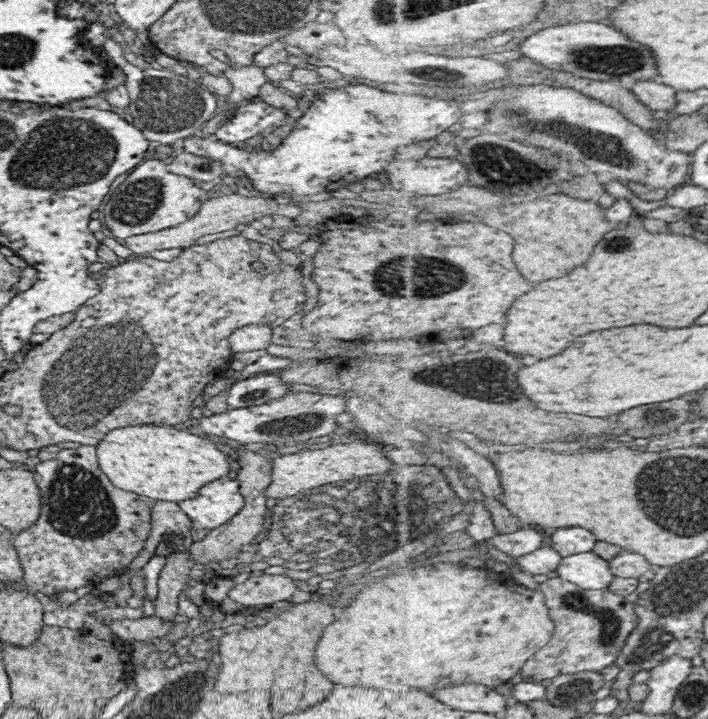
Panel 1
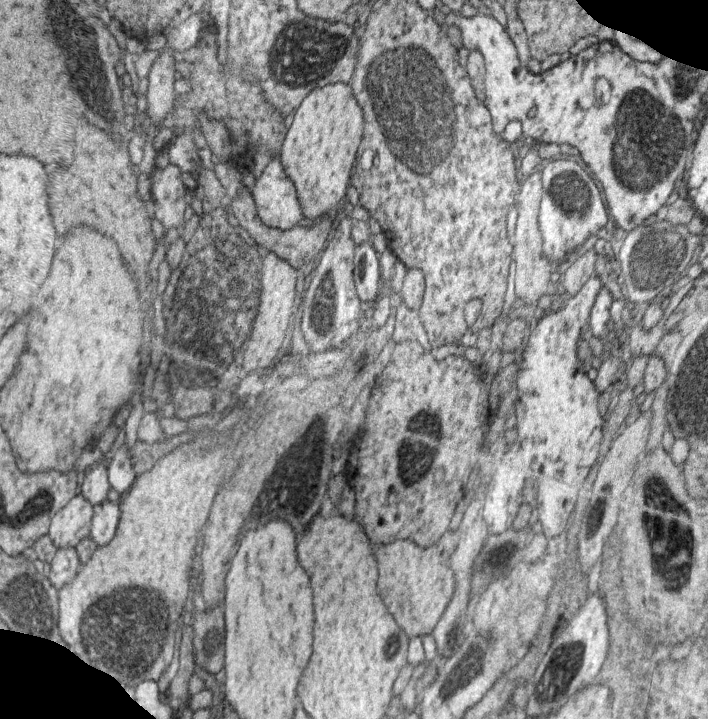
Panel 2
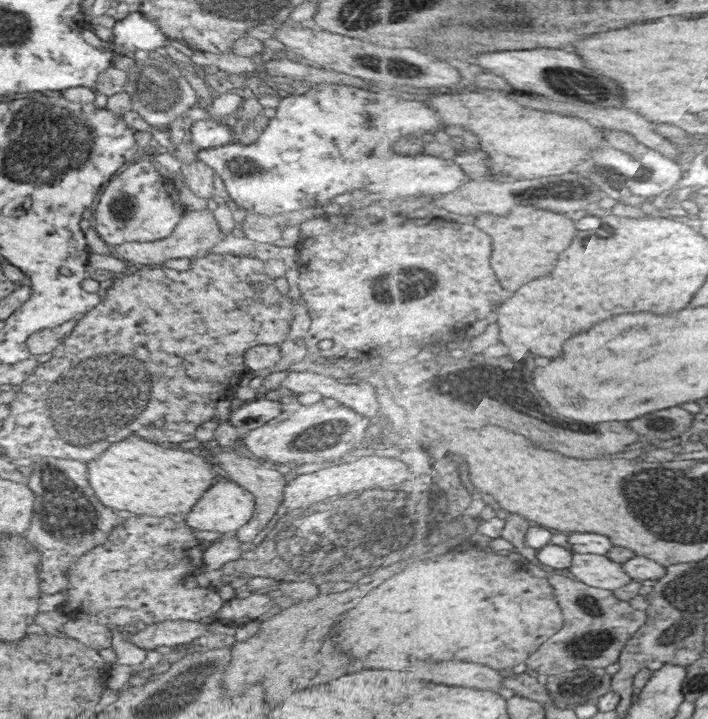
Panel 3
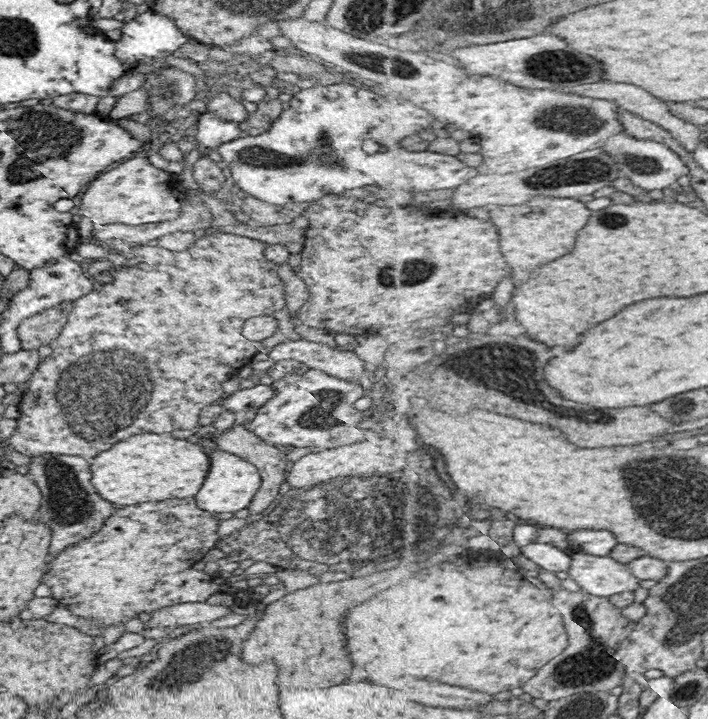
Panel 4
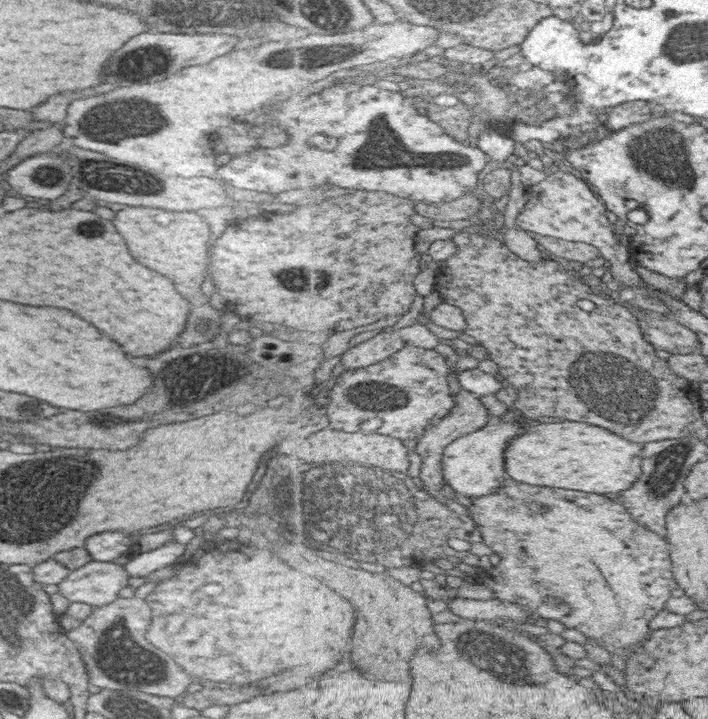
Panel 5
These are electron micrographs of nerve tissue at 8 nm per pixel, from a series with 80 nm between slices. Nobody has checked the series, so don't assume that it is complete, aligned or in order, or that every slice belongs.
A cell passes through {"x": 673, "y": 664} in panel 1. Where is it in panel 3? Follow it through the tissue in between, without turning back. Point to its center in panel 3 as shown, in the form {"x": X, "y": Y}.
{"x": 658, "y": 705}

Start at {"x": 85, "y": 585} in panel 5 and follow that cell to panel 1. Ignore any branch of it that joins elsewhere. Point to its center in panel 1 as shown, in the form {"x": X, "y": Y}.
{"x": 589, "y": 570}

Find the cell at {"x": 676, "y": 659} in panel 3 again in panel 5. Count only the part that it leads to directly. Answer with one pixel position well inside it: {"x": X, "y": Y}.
{"x": 11, "y": 611}

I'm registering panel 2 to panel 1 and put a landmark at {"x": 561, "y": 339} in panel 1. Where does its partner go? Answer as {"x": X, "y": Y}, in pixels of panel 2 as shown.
{"x": 316, "y": 564}

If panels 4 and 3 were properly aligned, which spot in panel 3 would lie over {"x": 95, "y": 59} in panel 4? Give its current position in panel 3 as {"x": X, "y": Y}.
{"x": 90, "y": 52}

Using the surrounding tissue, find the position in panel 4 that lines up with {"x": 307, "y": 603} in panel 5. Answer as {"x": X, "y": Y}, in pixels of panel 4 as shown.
{"x": 401, "y": 612}

